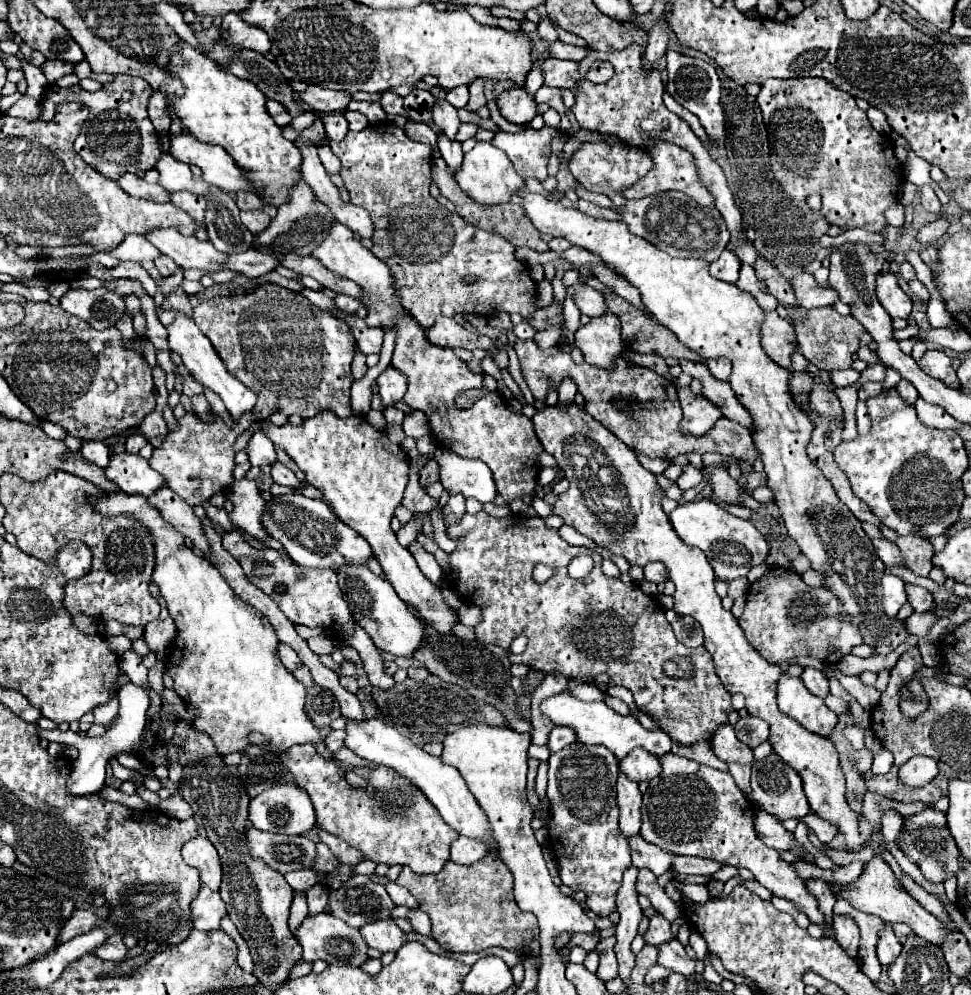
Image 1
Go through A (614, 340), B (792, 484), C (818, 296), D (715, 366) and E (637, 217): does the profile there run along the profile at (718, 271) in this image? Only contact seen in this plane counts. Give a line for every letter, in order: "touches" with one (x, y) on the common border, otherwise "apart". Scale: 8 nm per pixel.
A: apart
B: touches (718, 278)
C: apart
D: apart
E: touches (719, 256)

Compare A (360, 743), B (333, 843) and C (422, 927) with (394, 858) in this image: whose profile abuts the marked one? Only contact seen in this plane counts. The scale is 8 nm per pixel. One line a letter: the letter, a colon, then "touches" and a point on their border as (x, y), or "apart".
A: touches (421, 792)
B: touches (345, 842)
C: apart

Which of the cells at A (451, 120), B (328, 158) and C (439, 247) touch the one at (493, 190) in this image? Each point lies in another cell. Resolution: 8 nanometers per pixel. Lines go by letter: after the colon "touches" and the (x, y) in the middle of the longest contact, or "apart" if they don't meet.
A: apart
B: apart
C: apart

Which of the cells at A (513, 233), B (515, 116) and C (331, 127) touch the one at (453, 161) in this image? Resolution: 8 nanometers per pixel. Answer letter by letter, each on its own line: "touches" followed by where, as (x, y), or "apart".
A: touches (445, 162)
B: apart
C: apart

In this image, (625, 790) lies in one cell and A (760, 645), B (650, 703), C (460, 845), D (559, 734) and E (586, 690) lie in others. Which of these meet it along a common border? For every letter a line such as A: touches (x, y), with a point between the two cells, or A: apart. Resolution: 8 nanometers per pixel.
A: apart
B: apart
C: apart
D: apart
E: apart

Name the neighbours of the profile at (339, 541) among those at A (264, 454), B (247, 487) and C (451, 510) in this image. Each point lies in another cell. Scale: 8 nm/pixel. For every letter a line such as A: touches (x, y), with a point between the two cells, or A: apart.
A: apart
B: touches (265, 529)
C: apart

